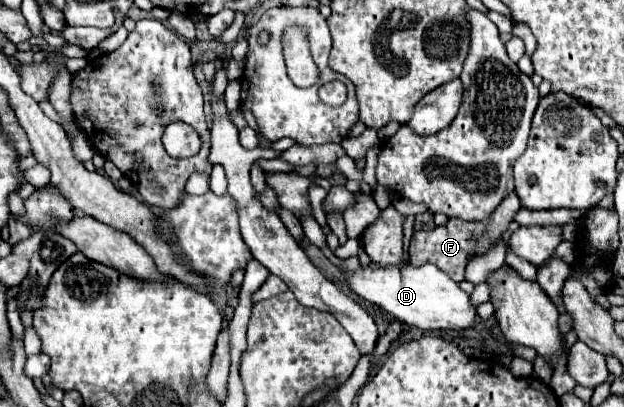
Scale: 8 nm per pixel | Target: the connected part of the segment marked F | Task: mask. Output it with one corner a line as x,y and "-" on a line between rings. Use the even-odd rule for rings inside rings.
511,193
505,197
505,201
493,211
493,215
487,221
467,223
461,219
449,219
449,223
445,227
435,227
431,231
415,231
415,235
411,239
411,247
409,247
409,255
411,255
409,261
411,261
411,265
423,265
425,261
429,261
429,263
437,265
441,271
445,271
453,281
461,283
467,261
471,257
485,255
501,239
503,231
507,231
509,223
513,221
513,217
519,209
521,209
519,197
515,193

